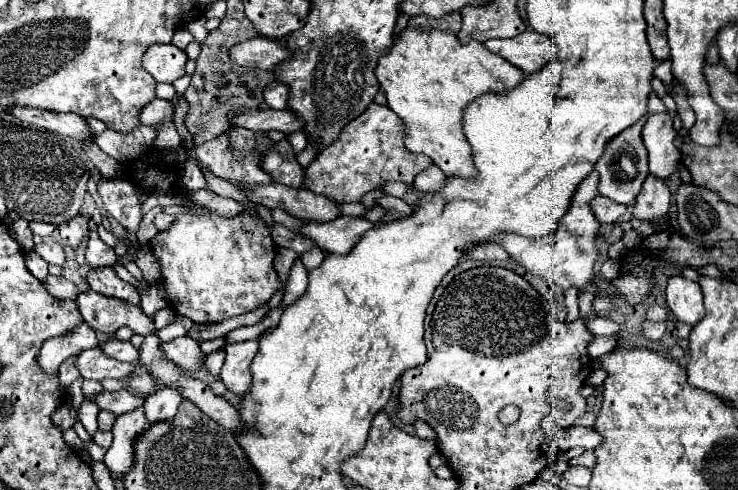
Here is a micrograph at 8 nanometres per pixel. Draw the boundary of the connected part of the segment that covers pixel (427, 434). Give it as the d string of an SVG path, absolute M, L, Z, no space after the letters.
M416 420L414 422L414 428L416 428L416 434L420 436L420 438L426 438L426 440L434 440L436 444L438 444L438 436L436 436L436 432L426 424L426 422L422 422L422 420Z

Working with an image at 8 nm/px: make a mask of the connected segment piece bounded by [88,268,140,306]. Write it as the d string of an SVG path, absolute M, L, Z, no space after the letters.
M94 268L88 272L88 284L94 292L106 294L108 298L120 298L126 302L132 302L134 306L140 306L140 294L136 288L128 286L124 280L120 280L114 272L114 268Z

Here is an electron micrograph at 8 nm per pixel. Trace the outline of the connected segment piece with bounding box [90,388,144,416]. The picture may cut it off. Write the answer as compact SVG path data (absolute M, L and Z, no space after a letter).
M122 388L118 392L106 392L104 390L104 392L96 394L96 398L90 398L90 402L94 402L98 408L114 412L118 416L118 414L124 414L124 412L138 408L144 402L144 398L138 398L138 396L134 396Z

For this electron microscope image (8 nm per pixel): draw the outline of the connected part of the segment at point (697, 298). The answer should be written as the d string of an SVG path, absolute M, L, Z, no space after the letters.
M670 276L666 286L666 302L680 322L694 326L704 318L704 304L698 282L686 280L682 276Z

